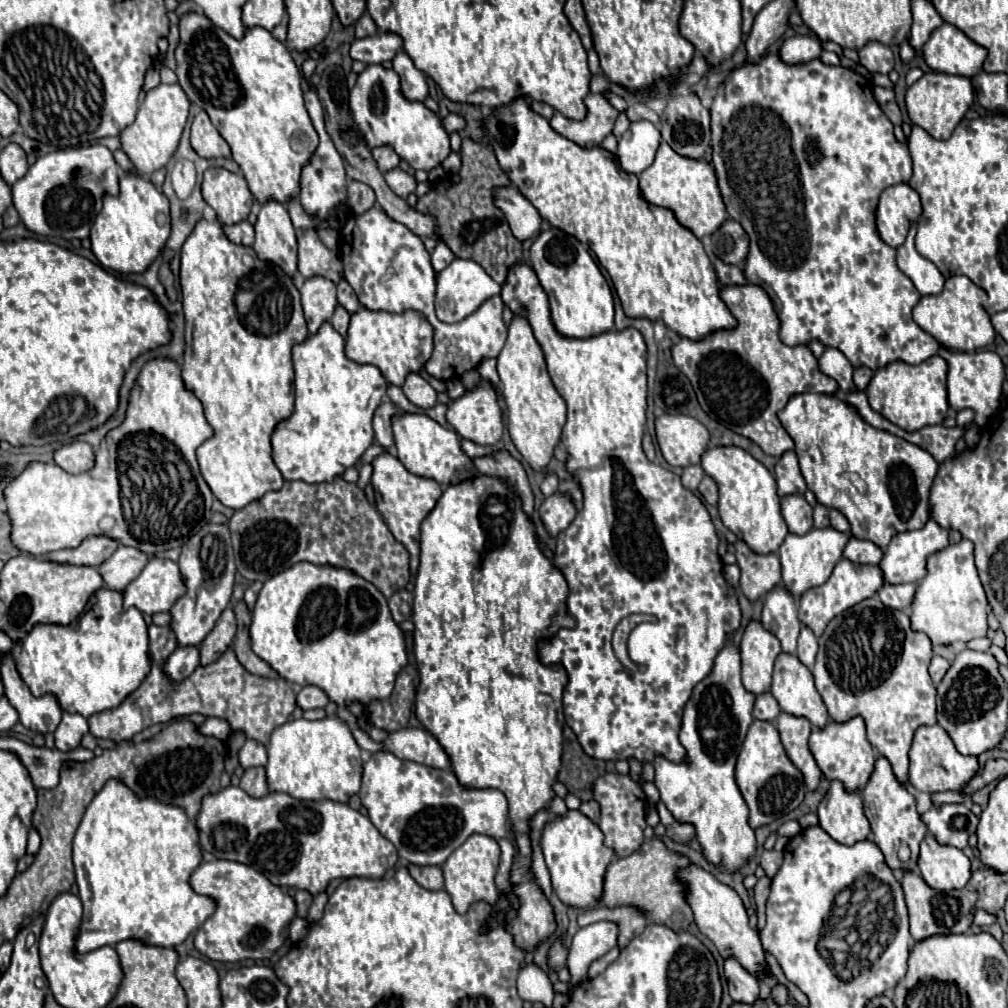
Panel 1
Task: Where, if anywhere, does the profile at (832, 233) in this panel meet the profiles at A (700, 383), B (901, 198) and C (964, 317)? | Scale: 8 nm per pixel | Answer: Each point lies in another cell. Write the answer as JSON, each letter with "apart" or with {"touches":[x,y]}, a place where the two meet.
{"A":{"touches":[776,315]},"B":{"touches":[876,214]},"C":{"touches":[920,326]}}

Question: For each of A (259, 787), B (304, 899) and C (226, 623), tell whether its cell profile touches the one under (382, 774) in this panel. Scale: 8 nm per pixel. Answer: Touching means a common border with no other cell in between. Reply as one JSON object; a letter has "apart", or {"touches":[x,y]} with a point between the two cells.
{"A":"apart","B":"apart","C":"apart"}

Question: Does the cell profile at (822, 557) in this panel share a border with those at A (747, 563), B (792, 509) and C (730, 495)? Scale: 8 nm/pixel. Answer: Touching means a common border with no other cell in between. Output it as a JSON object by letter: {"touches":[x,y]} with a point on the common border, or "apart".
{"A":{"touches":[780,566]},"B":{"touches":[800,534]},"C":{"touches":[781,541]}}

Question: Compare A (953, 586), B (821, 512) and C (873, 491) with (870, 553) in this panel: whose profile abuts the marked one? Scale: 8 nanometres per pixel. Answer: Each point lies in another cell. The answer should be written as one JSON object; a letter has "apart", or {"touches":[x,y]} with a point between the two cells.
{"A":"apart","B":"apart","C":{"touches":[869,540]}}

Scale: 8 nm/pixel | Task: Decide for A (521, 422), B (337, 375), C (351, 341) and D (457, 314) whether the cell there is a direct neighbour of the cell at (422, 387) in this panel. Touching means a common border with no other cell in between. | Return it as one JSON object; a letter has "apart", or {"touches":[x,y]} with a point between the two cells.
{"A":"apart","B":"apart","C":{"touches":[406,376]},"D":"apart"}

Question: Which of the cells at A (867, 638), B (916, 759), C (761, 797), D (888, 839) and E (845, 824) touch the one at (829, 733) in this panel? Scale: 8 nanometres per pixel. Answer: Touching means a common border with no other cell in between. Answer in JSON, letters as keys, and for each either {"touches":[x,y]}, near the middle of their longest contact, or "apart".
{"A":{"touches":[865,729]},"B":"apart","C":"apart","D":{"touches":[871,773]},"E":{"touches":[844,785]}}

